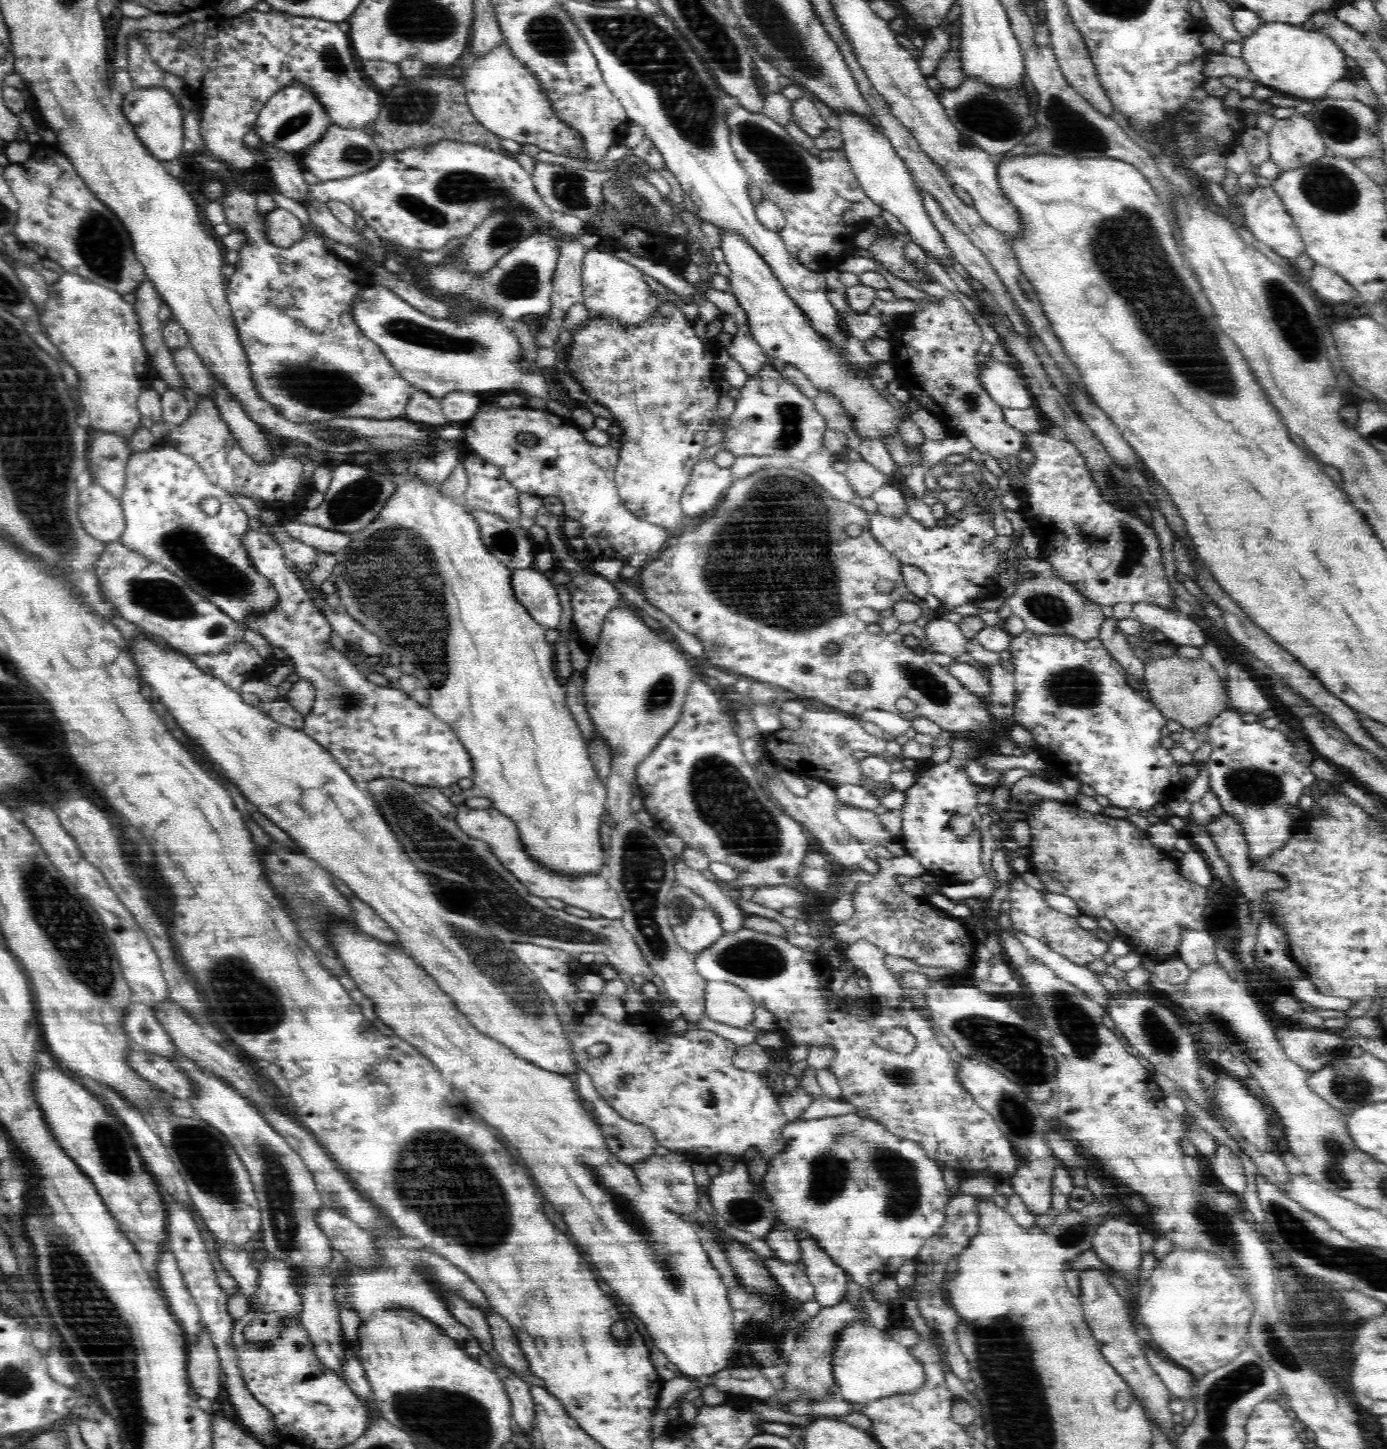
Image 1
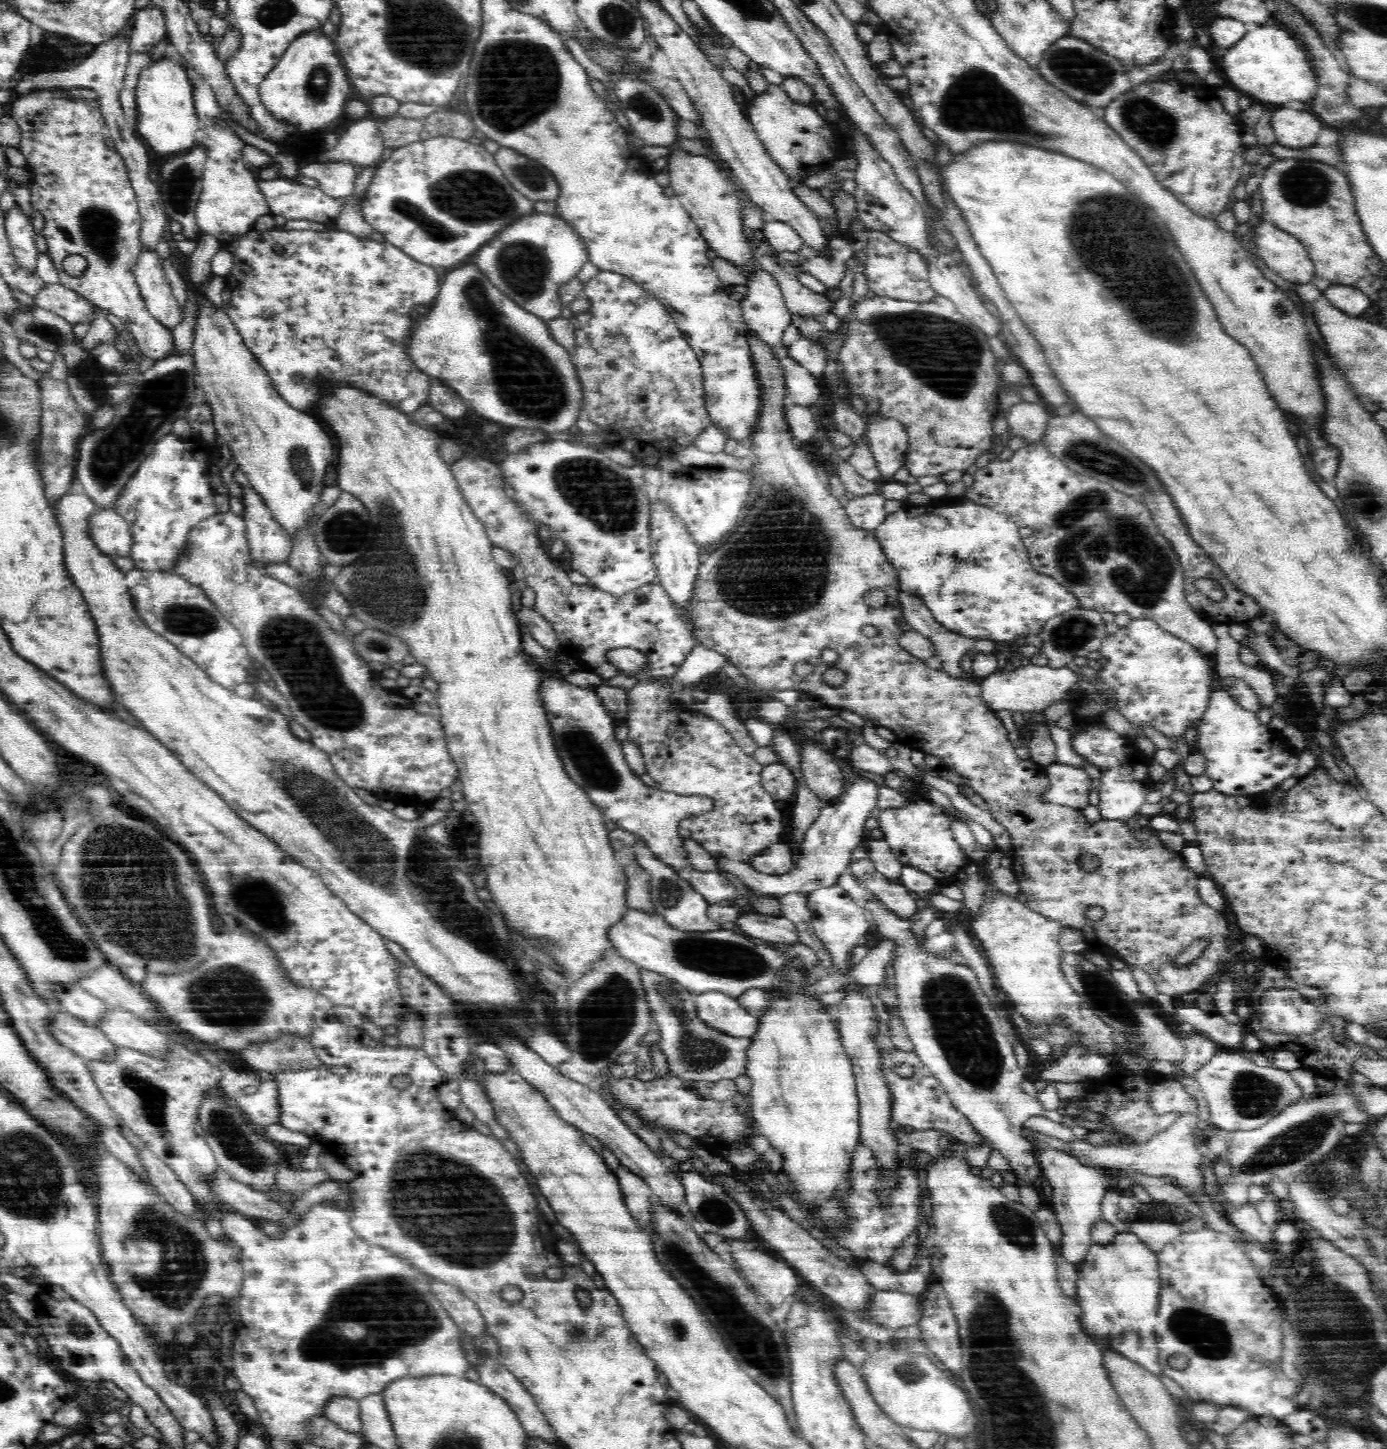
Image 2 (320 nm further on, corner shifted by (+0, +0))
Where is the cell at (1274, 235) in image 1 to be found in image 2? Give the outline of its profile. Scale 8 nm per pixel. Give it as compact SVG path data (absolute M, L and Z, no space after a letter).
M1260 218L1261 225L1253 230L1257 254L1268 268L1292 284L1308 284L1315 275L1315 266L1306 247L1291 233L1284 232L1278 225Z

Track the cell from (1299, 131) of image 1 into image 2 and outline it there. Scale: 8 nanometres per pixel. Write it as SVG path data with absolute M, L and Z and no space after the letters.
M1280 108L1271 113L1271 127L1282 146L1301 149L1316 145L1316 138L1324 126L1314 114L1292 108Z

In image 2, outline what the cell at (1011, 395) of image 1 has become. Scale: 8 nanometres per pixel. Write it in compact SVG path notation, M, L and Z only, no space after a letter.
M1022 402L1007 412L1007 436L1018 436L1030 444L1044 445L1046 426L1049 418L1043 402L1030 404Z

